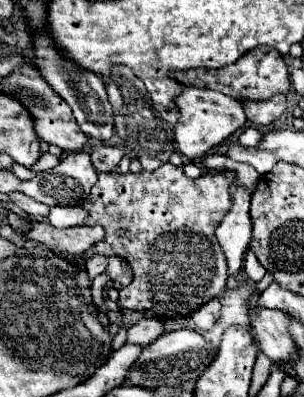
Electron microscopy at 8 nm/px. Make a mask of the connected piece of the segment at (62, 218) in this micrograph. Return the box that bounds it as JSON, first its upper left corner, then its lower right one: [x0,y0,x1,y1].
[47,205,87,229]

